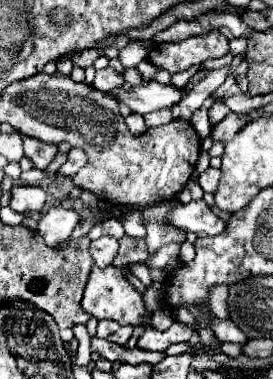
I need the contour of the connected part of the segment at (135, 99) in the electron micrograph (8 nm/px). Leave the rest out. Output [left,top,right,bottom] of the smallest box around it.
[105,80,181,114]

